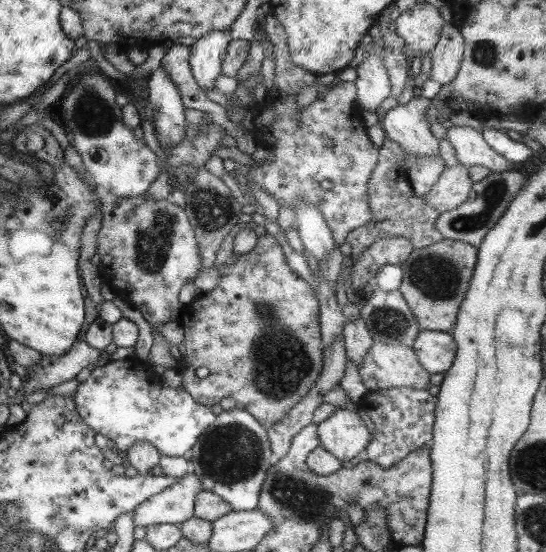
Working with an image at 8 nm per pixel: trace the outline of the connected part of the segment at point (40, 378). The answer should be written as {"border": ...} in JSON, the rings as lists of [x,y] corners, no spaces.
{"border":[[[79,339],[63,356],[42,354],[37,364],[27,366],[27,376],[22,378],[23,385],[18,389],[18,393],[27,395],[46,391],[52,386],[73,380],[83,368],[97,364],[99,354],[101,354],[100,350]]]}

